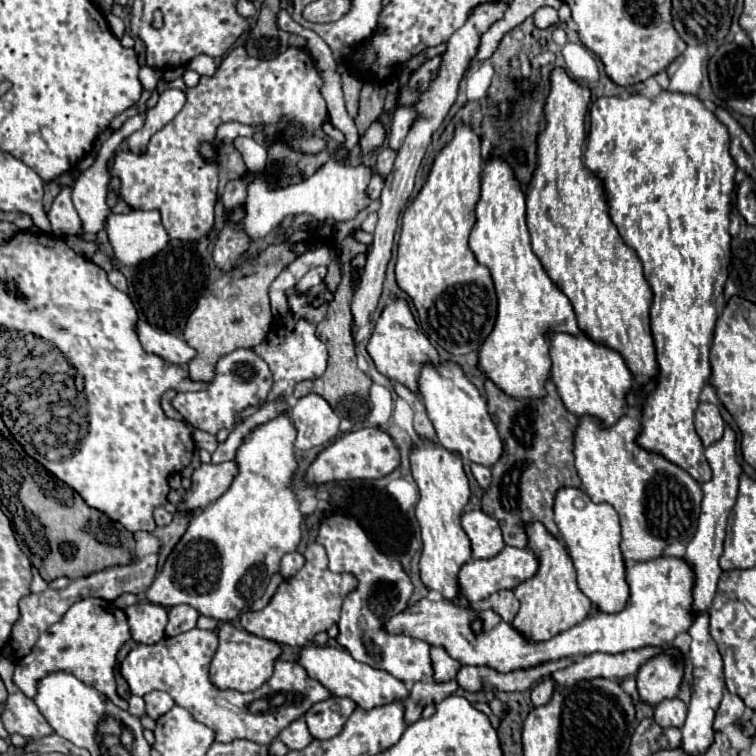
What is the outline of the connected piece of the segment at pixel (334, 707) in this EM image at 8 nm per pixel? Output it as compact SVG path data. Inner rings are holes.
M335 695L327 701L315 703L305 713L305 723L307 723L311 737L315 737L319 741L335 737L355 707L357 705L351 699L335 697Z

